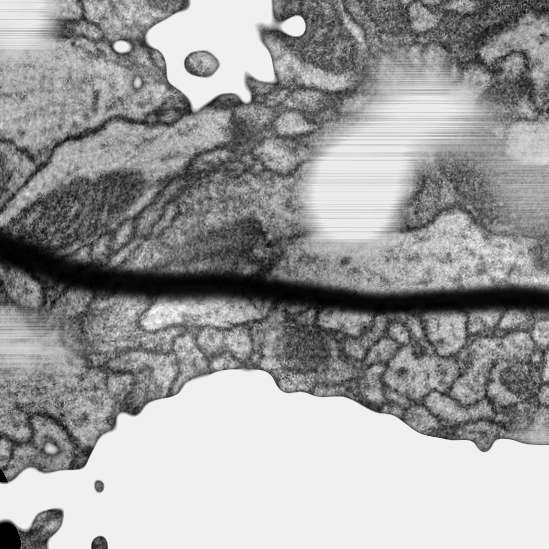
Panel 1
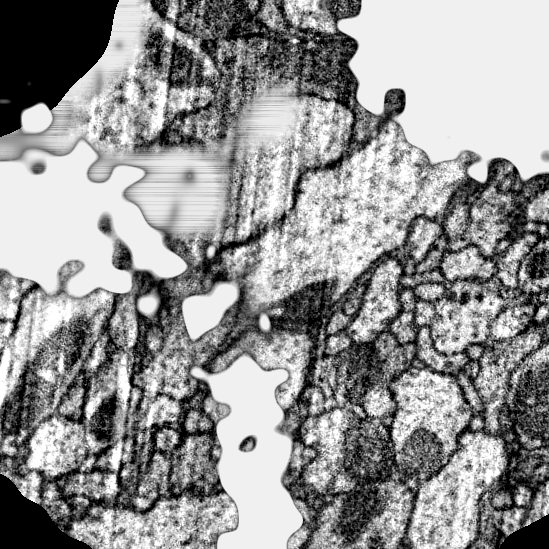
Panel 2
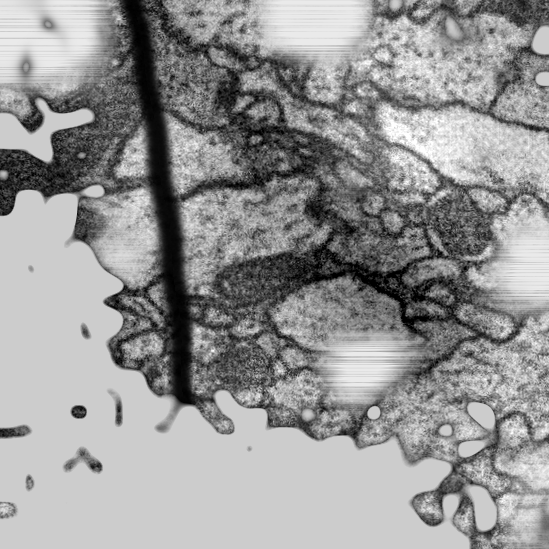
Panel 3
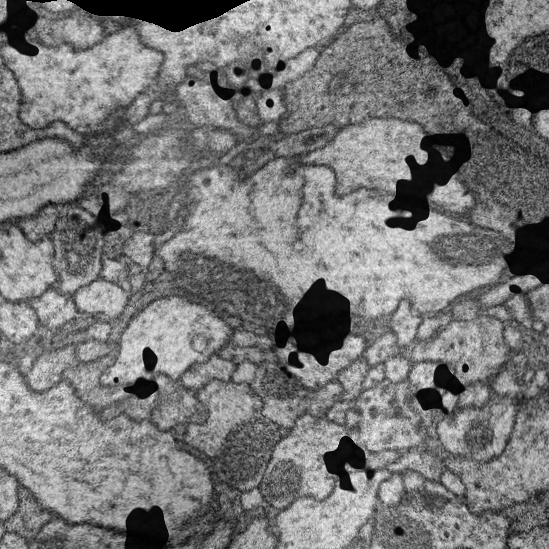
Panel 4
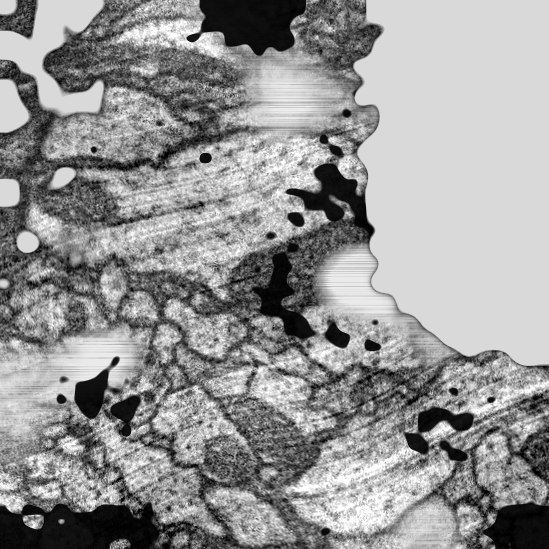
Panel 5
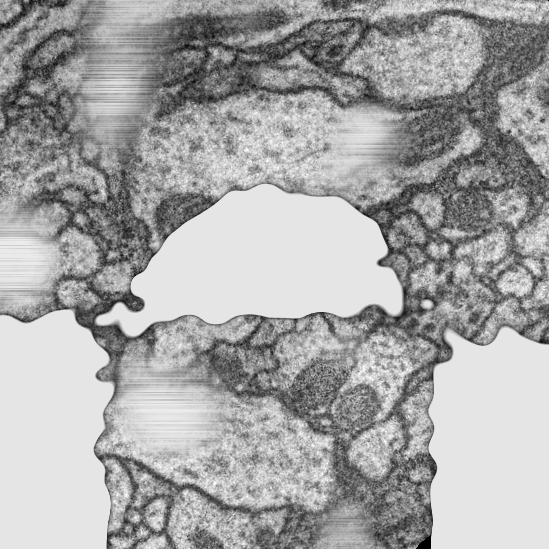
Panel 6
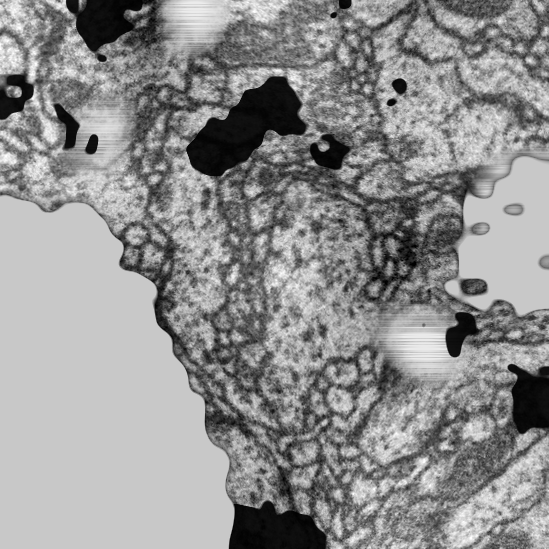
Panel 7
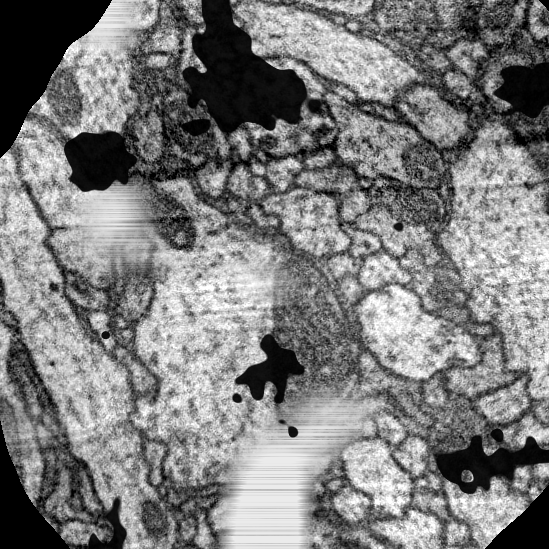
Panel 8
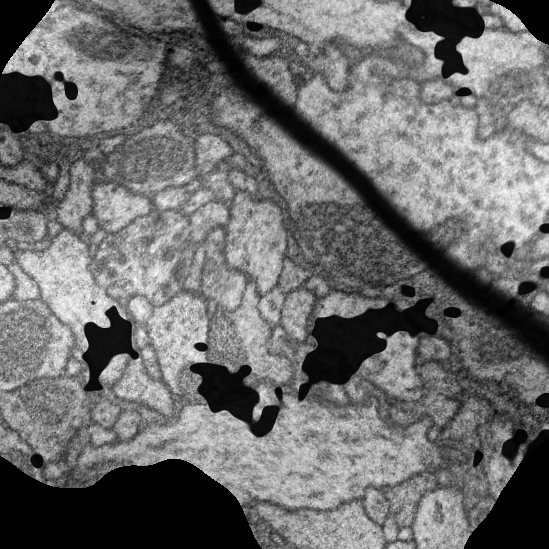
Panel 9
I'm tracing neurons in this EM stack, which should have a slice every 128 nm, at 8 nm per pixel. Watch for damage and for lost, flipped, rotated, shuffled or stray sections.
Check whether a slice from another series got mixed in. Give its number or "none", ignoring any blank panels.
7

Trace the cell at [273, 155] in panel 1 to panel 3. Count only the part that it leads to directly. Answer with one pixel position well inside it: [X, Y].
[263, 116]

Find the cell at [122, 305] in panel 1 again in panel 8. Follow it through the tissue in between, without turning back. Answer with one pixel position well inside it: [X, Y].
[486, 374]

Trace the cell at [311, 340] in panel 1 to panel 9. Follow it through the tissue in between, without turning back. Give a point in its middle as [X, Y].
[229, 289]

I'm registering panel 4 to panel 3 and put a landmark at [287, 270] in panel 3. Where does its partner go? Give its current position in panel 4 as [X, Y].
[225, 285]

